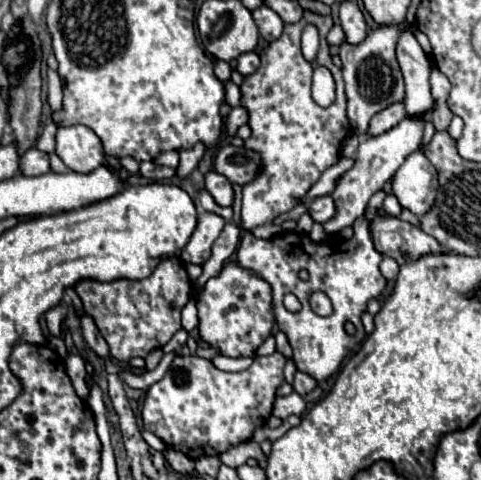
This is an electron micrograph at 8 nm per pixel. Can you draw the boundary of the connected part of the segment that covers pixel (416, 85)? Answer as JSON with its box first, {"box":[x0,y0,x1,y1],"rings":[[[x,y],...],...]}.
{"box":[396,22,432,116],"rings":[[[408,22],[400,24],[402,32],[398,36],[396,56],[406,82],[406,98],[404,98],[406,112],[408,116],[418,116],[418,112],[428,112],[432,108],[432,94],[428,84],[430,62],[408,26],[410,26]]]}

